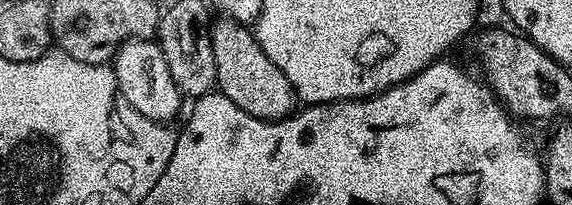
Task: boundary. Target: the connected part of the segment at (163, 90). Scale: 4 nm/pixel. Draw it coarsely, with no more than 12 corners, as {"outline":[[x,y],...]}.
{"outline":[[130,38],[111,63],[135,112],[172,123],[183,96],[156,41]]}

